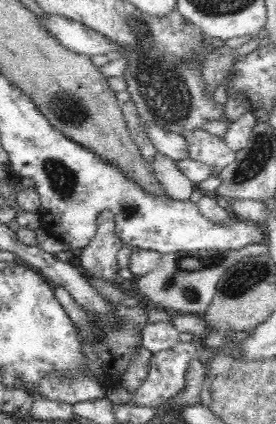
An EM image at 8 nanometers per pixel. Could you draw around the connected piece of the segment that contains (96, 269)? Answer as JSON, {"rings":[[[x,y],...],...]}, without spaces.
{"rings":[[[102,209],[96,223],[96,237],[79,253],[80,269],[88,279],[116,284],[121,279],[116,253],[125,245],[114,235],[116,220],[110,209]]]}

